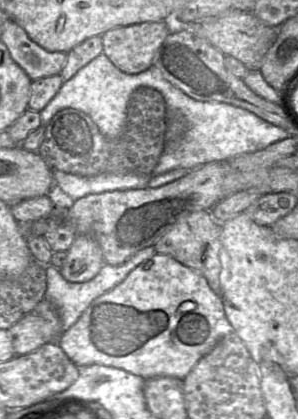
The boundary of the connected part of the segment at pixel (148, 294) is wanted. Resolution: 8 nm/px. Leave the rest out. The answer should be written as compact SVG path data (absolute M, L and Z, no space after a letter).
M156 252L120 284L96 298L77 322L62 333L57 343L77 366L100 364L123 369L144 379L166 376L184 379L221 338L233 331L221 296L212 290L206 278L172 256Z

